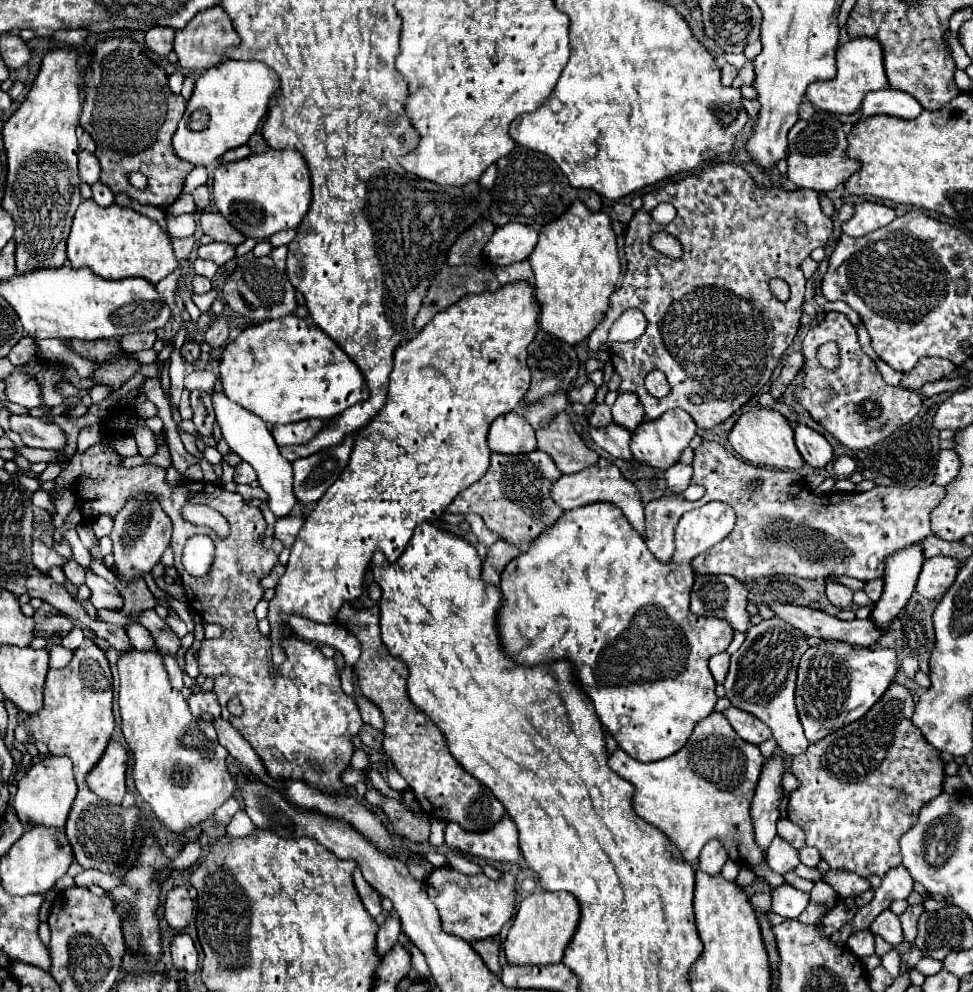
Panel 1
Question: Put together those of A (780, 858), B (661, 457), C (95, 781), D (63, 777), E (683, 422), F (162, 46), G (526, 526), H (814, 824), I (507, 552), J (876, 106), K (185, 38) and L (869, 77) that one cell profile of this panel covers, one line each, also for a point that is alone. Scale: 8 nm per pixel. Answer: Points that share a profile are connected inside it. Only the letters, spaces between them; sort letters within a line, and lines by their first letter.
A
B E
C
D
F
G
H
I
J
K
L

